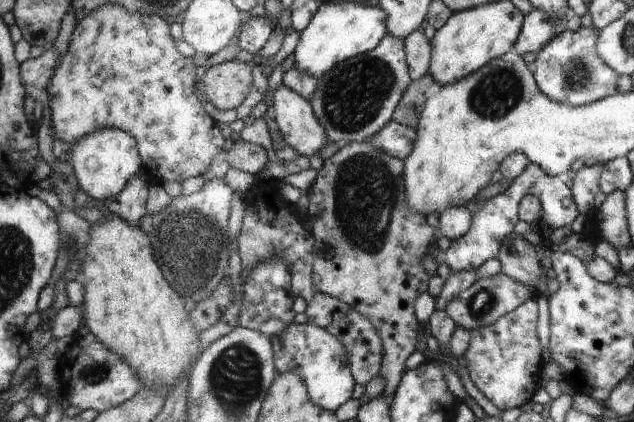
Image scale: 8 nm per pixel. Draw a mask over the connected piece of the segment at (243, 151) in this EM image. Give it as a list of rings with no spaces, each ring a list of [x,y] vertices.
[[[234,140],[227,149],[226,161],[230,168],[258,176],[268,163],[267,151],[260,145]]]

